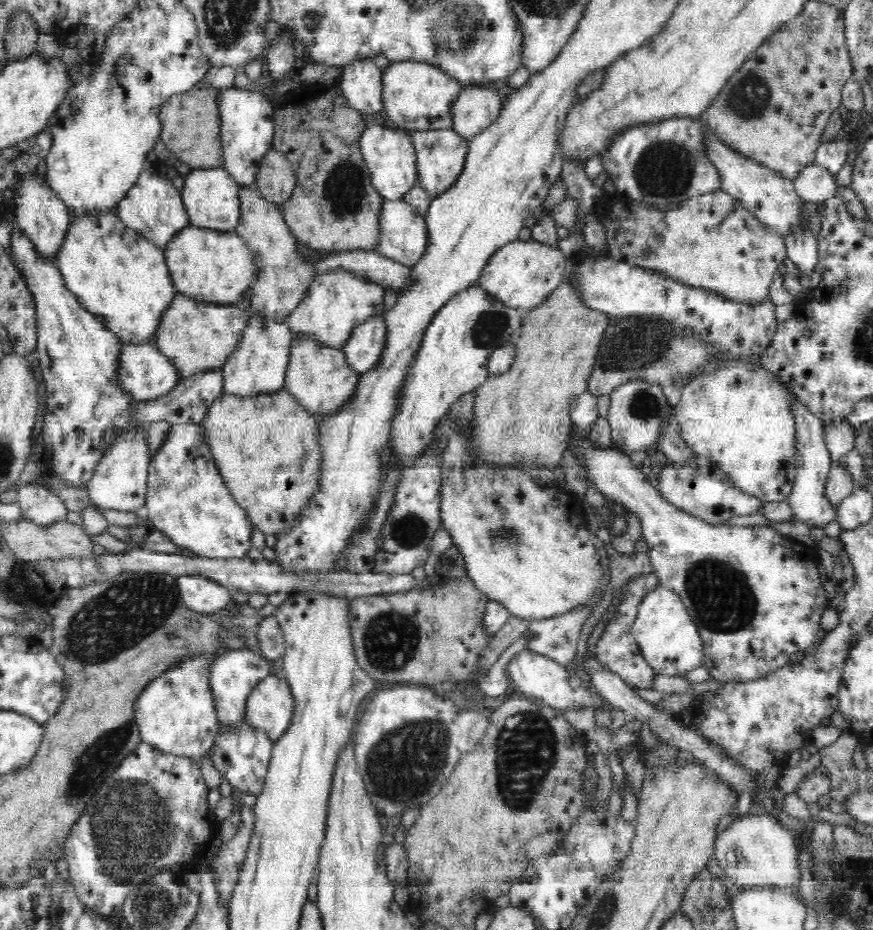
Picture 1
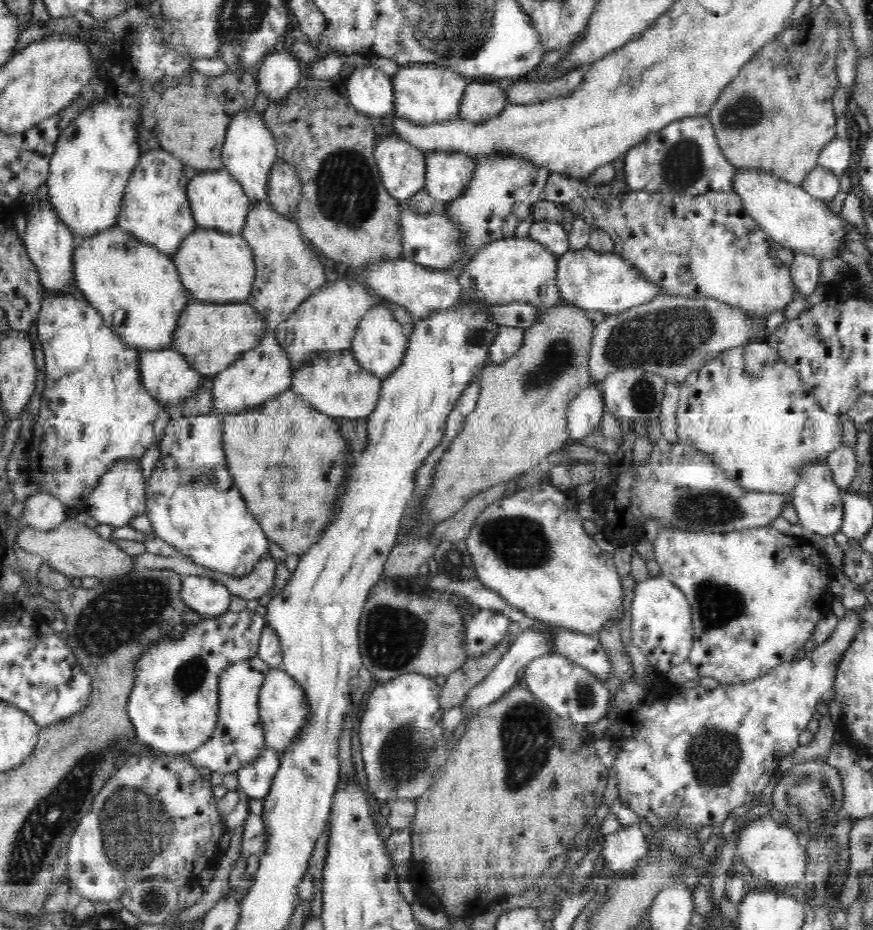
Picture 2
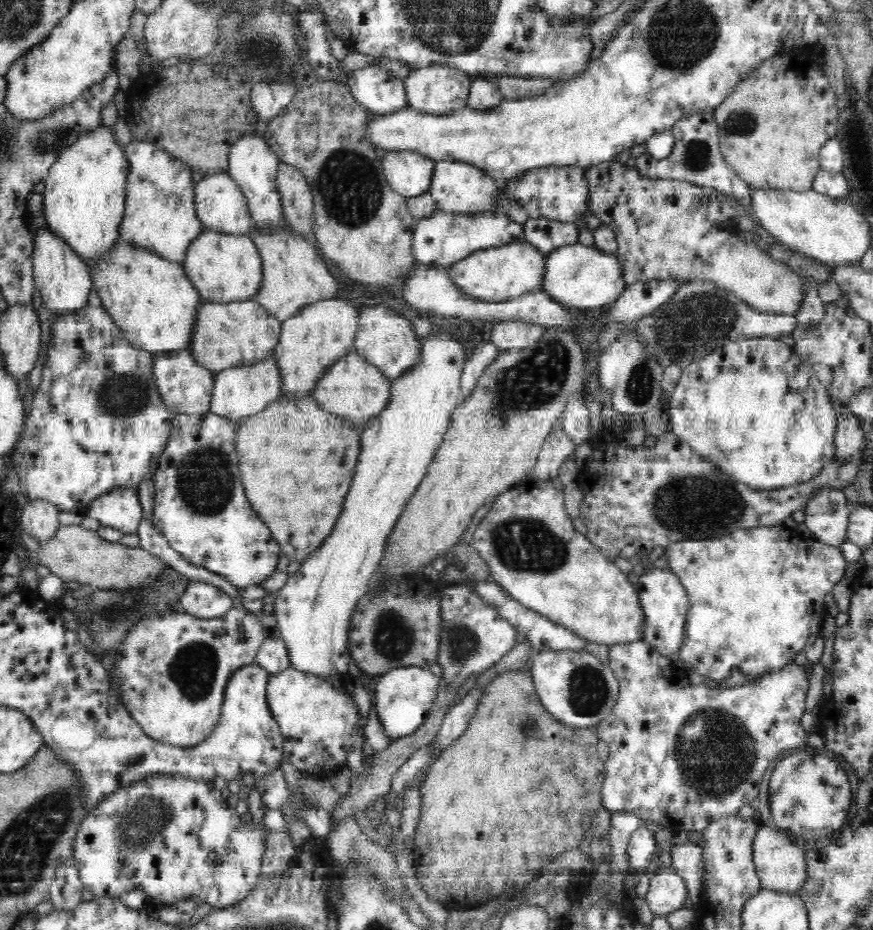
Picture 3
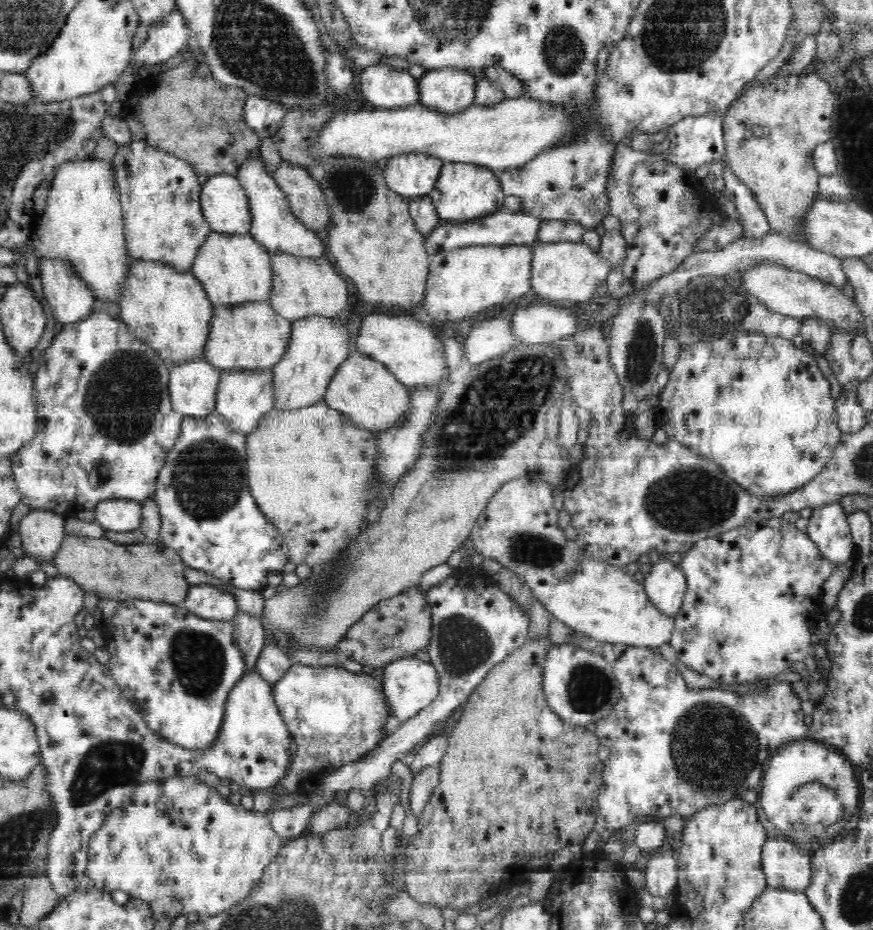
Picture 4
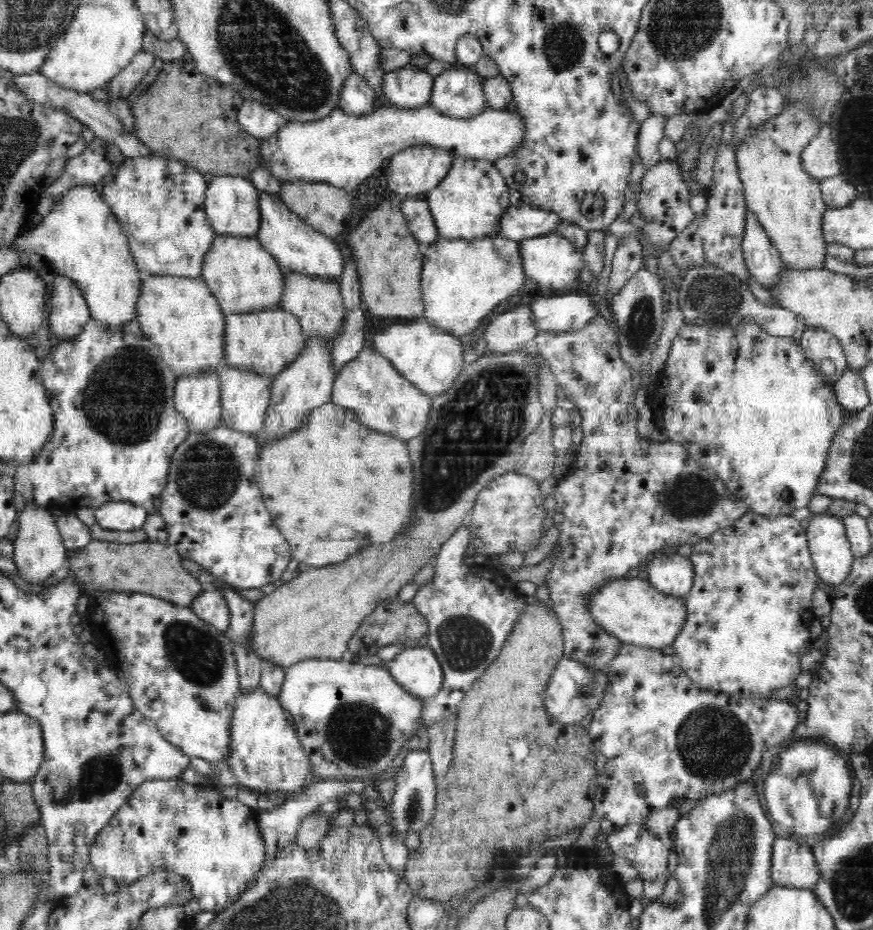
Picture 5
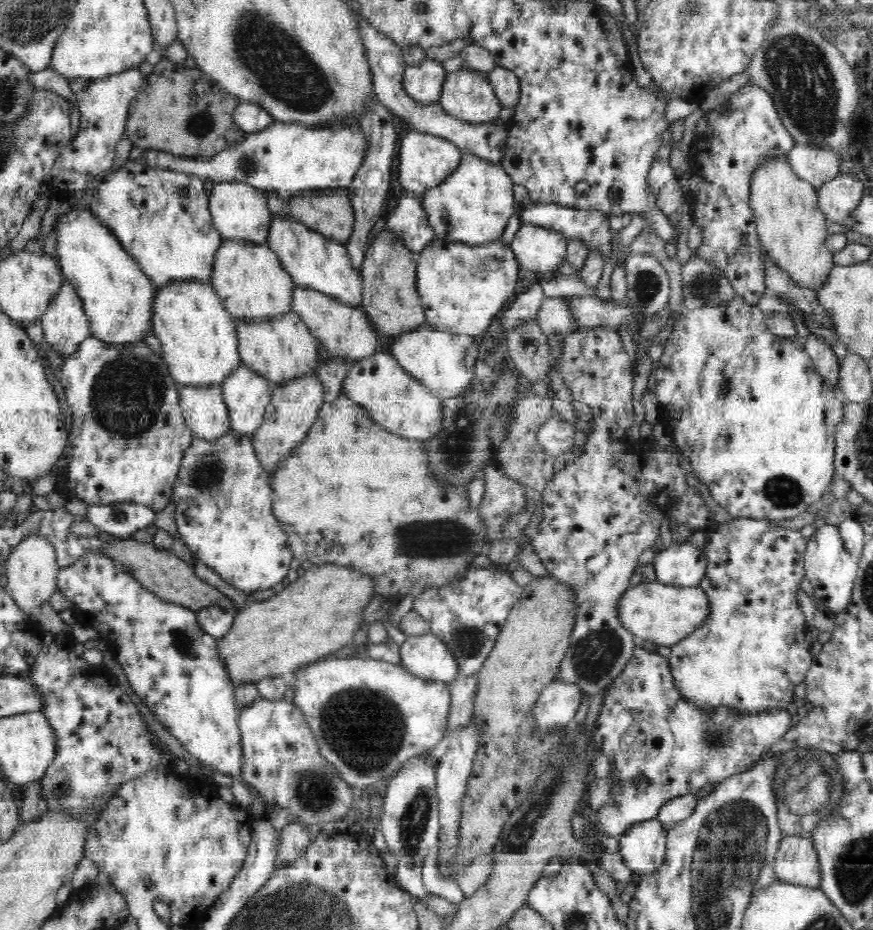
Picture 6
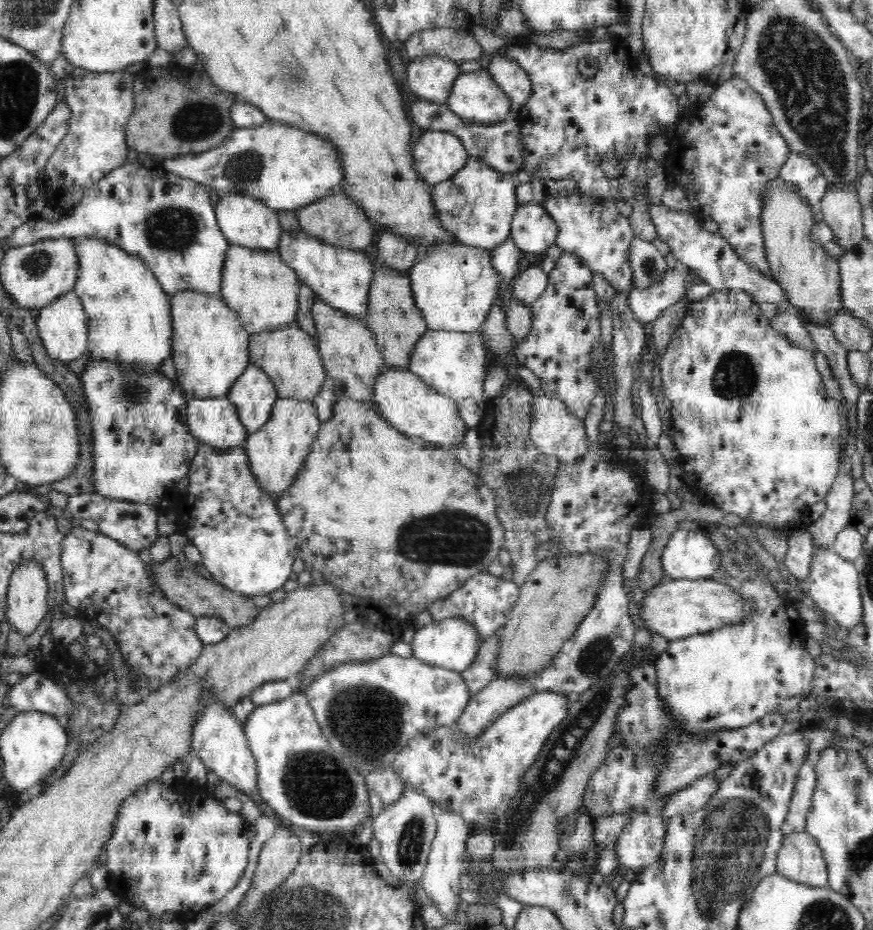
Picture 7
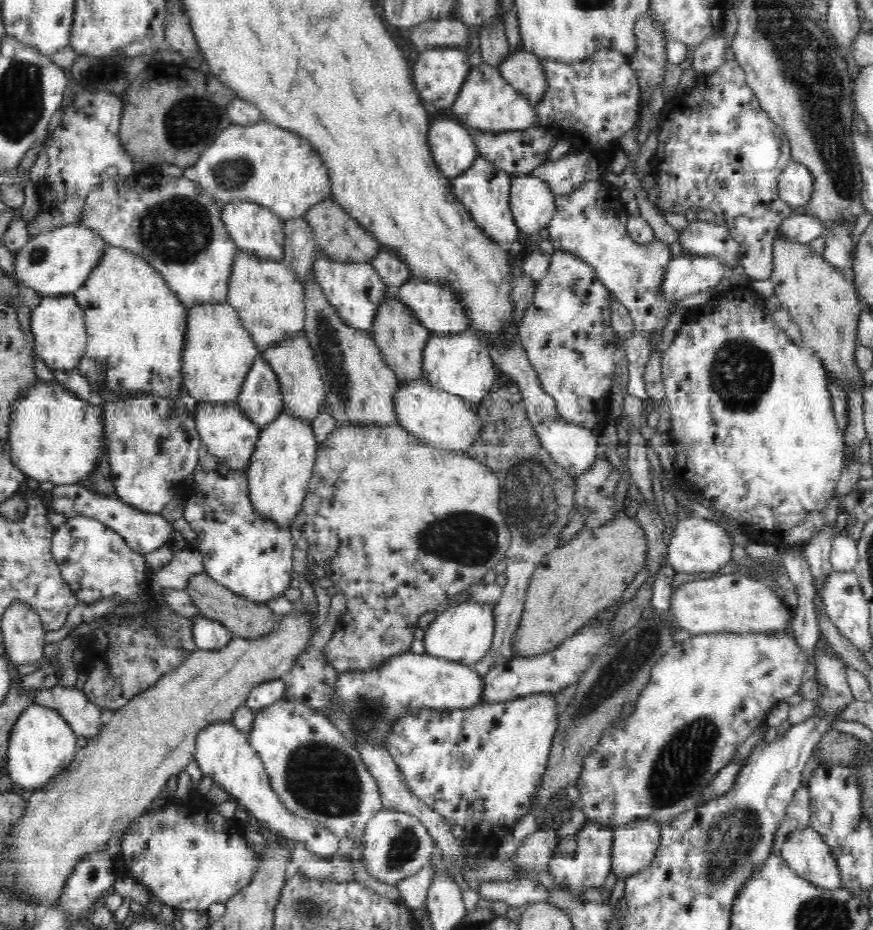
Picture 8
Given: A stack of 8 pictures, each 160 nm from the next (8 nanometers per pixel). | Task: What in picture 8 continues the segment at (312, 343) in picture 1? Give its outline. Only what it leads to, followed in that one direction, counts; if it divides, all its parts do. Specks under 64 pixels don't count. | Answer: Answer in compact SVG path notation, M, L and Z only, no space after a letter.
M425 379L400 382L394 395L397 424L409 430L419 441L436 449L465 451L481 434L482 421L469 400L444 392Z

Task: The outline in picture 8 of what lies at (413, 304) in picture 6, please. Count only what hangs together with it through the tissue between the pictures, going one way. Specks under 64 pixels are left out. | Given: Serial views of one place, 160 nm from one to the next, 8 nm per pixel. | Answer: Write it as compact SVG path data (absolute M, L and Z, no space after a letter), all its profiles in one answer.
M394 289L389 290L385 302L378 307L369 333L382 353L388 368L395 372L399 382L413 382L421 378L423 352L432 333L427 331L427 328L414 318L410 310L407 310L406 305L400 302Z

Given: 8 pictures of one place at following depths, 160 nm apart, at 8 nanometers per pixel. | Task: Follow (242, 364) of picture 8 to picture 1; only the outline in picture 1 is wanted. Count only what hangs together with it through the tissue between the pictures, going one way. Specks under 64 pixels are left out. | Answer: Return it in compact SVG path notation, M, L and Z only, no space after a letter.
M117 214L98 216L73 216L65 243L57 252L54 261L61 273L66 288L70 289L78 302L94 313L123 345L152 344L155 340L161 318L174 300L172 275L166 266L163 250L136 231L128 229Z

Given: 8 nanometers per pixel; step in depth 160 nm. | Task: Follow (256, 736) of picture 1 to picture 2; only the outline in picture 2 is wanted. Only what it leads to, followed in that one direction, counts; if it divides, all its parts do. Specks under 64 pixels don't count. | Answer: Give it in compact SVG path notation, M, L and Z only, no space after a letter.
M266 748L261 759L250 763L248 767L242 767L238 772L238 791L244 798L264 800L271 791L270 787L273 786L273 778L277 774L278 767L281 766L281 761L278 752Z

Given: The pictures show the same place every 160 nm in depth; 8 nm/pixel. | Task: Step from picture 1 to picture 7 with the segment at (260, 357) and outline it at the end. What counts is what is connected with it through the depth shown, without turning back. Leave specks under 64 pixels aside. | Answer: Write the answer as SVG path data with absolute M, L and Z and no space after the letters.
M253 363L237 378L226 397L237 408L239 419L249 434L266 424L279 398L273 380Z

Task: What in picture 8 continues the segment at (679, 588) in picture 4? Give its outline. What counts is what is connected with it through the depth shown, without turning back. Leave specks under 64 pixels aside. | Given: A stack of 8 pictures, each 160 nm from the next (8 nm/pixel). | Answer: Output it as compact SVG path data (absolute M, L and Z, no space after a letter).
M688 518L676 522L667 546L667 560L675 572L708 572L714 574L732 561L732 540L716 524L704 518Z

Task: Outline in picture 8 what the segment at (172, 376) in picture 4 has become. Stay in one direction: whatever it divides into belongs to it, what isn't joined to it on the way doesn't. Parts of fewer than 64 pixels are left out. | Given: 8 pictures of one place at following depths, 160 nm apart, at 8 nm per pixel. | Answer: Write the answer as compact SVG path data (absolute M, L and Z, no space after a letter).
M198 402L193 419L206 453L220 459L222 464L232 469L248 468L262 426L244 416L236 402L233 404Z

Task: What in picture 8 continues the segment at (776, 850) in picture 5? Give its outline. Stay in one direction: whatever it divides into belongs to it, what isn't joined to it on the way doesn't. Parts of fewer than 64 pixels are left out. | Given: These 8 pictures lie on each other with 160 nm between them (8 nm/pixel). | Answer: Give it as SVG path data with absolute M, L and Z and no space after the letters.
M798 829L791 832L780 848L780 855L798 876L820 888L841 887L841 872L837 861L820 832Z

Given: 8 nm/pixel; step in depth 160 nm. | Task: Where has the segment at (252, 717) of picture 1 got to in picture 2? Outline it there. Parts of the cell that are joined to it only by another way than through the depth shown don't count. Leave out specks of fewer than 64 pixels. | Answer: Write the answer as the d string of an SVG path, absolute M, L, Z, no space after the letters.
M282 668L270 669L263 682L260 692L260 717L264 723L266 736L266 747L273 749L280 755L288 752L290 747L297 742L300 734L304 732L313 716L310 710L309 698L306 697L306 690L298 685L297 681Z

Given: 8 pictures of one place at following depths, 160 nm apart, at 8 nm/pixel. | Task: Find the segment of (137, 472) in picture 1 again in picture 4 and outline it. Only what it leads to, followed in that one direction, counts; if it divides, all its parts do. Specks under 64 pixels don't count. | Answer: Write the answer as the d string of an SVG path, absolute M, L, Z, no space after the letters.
M108 499L94 507L94 520L107 530L128 532L139 529L142 505L130 499Z

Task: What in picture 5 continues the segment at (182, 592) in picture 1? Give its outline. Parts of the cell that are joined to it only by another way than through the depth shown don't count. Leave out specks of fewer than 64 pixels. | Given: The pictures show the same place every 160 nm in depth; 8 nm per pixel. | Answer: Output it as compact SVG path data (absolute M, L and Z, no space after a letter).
M216 588L202 590L190 607L204 622L216 627L219 631L226 631L229 628L231 614L228 603Z

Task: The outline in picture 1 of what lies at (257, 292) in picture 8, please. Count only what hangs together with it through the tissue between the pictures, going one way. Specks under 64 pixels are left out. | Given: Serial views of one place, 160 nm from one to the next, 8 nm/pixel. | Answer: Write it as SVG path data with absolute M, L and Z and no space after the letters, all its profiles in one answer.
M190 225L163 248L163 256L172 275L173 287L182 295L204 303L237 304L257 274L254 255L235 232L212 231Z

